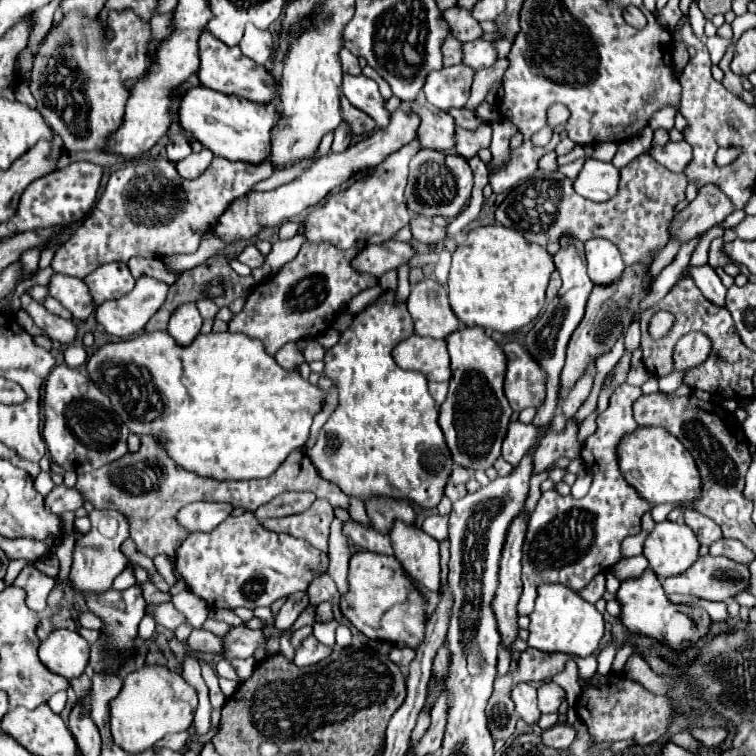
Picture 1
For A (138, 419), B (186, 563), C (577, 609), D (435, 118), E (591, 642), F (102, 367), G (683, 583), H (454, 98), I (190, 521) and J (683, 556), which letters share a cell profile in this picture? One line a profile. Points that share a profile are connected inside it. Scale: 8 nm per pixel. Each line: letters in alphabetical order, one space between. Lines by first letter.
A F
B
C E
D
G
H
I
J

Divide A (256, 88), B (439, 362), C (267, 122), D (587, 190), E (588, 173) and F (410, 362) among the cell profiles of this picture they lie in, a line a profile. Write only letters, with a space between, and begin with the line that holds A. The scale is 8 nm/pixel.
A
B F
C
D E

